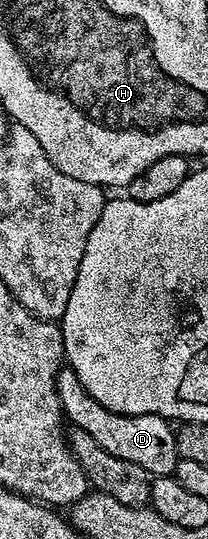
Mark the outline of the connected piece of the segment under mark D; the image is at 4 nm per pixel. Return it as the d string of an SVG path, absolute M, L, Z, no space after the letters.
M70 368L60 369L55 380L57 396L61 400L64 419L74 429L89 432L105 452L121 460L129 460L129 464L137 464L137 468L145 468L145 472L156 478L174 475L175 466L180 460L179 449L175 443L175 430L172 423L156 414L114 414L89 397L85 388L77 380Z

